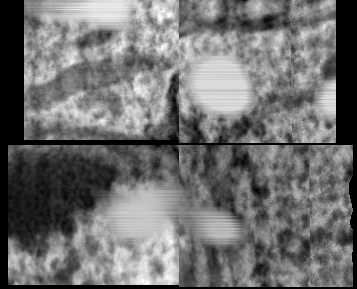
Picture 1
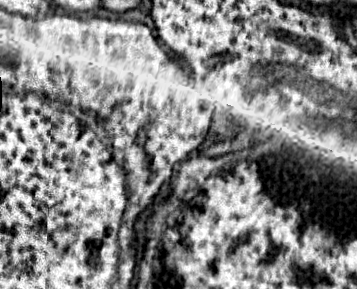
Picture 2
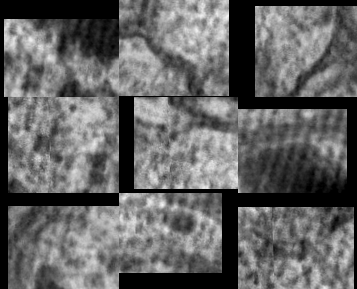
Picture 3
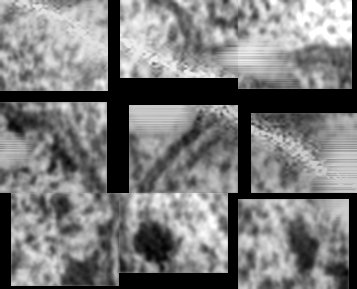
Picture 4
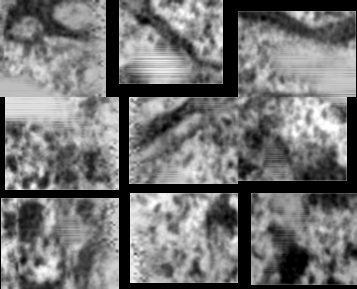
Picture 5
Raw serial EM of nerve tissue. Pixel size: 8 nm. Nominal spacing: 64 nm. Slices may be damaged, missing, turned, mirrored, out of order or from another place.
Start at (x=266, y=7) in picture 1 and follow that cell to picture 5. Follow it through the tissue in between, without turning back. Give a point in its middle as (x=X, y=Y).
(x=77, y=16)

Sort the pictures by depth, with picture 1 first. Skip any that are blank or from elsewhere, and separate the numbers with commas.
1, 2, 3, 4, 5

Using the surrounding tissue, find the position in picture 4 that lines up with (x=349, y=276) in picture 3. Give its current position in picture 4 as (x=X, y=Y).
(x=101, y=145)

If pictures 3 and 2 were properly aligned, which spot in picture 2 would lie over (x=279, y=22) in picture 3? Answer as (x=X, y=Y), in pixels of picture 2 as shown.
(x=158, y=107)

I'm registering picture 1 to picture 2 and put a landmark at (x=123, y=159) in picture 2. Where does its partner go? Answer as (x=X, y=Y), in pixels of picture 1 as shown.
(x=235, y=165)

